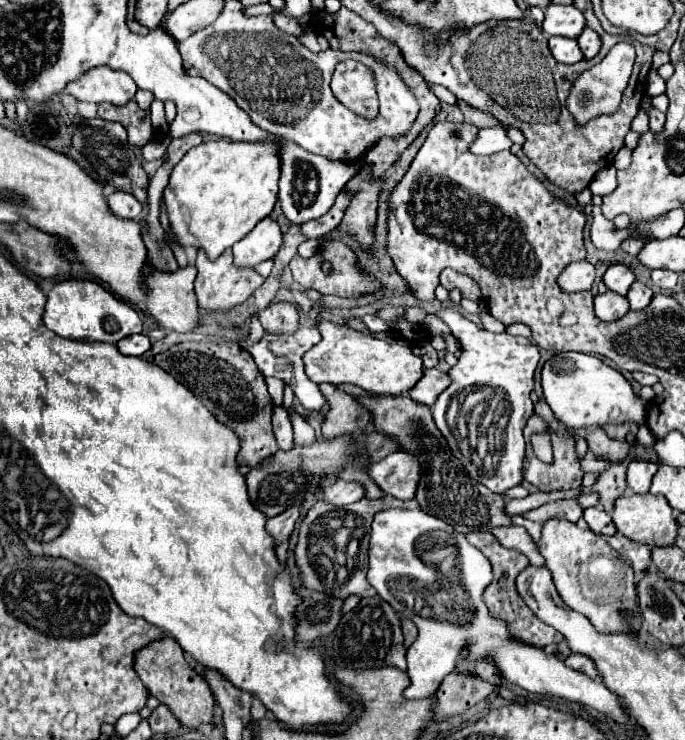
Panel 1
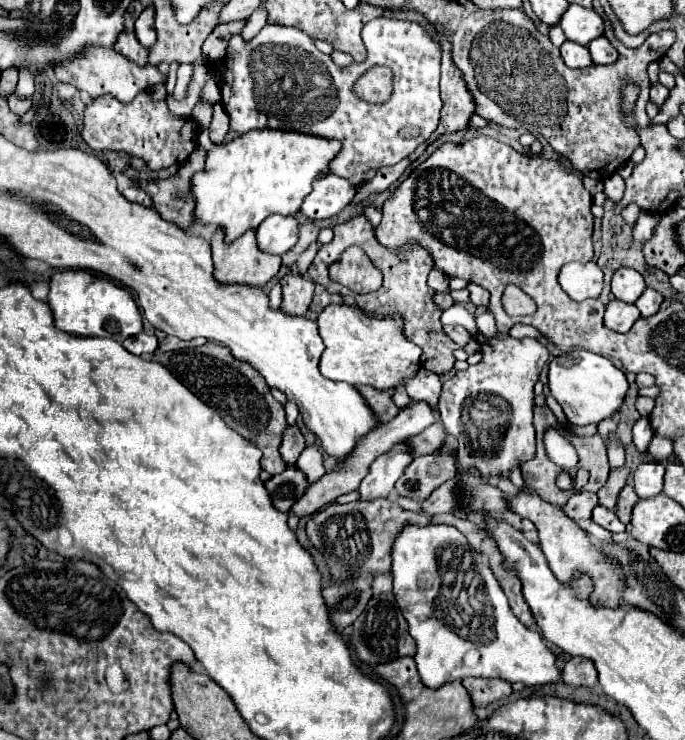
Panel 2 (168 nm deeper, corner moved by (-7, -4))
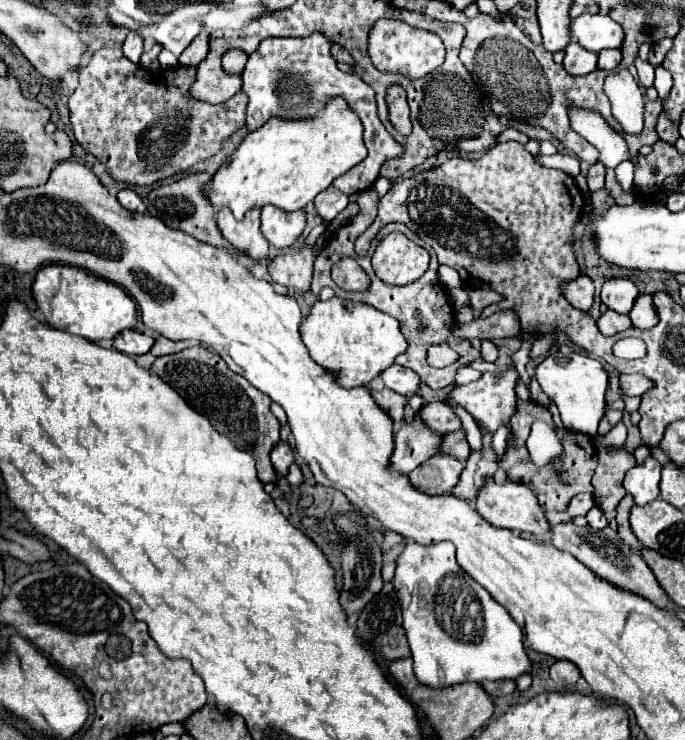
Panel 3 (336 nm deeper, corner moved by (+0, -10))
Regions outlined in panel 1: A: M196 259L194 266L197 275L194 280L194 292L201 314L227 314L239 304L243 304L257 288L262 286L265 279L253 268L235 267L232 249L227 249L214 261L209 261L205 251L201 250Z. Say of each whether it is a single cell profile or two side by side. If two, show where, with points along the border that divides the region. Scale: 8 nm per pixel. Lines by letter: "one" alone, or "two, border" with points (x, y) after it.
A: one

